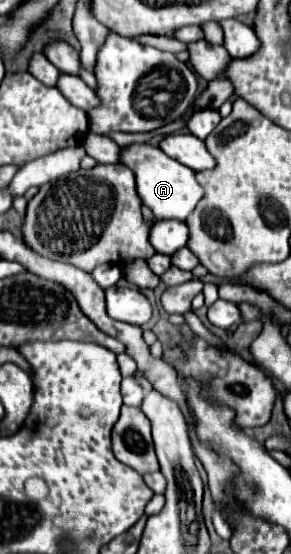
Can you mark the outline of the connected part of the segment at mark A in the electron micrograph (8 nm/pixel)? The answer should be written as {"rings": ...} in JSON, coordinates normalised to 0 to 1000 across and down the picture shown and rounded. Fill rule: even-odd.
{"rings":[[[450,260],[416,271],[416,292],[464,310],[471,350],[485,354],[491,368],[526,379],[540,397],[574,397],[574,394],[643,397],[643,390],[670,379],[670,368],[704,350],[698,336],[684,336],[684,329],[670,325],[670,307],[581,285],[567,274],[553,274],[533,264]]]}

